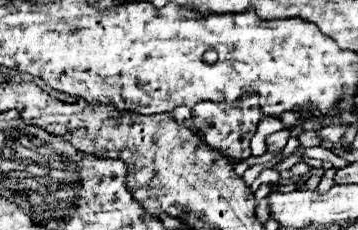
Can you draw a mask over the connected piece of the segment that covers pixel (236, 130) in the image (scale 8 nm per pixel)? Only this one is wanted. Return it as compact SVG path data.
M246 92L240 100L226 104L226 102L208 102L202 100L192 108L192 124L198 130L198 134L210 144L212 148L224 152L232 160L246 160L252 156L250 140L256 132L256 124L262 118L262 108L258 104L258 94Z

